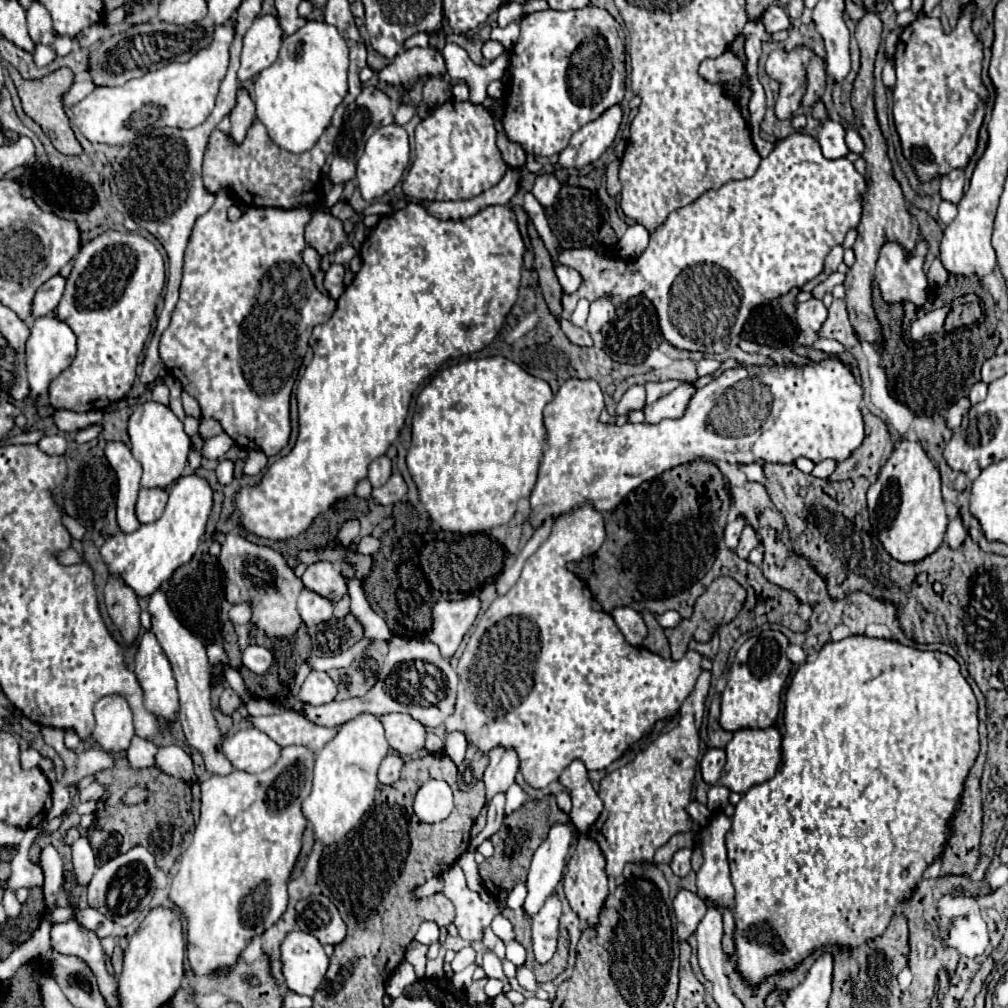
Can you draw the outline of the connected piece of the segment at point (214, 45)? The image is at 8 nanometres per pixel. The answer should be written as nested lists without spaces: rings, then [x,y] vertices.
[[[235,15],[217,25],[211,45],[199,49],[187,63],[169,63],[161,69],[145,73],[139,79],[127,81],[121,87],[97,87],[89,97],[73,105],[71,111],[75,125],[91,143],[109,145],[123,145],[133,141],[137,133],[147,133],[157,127],[193,129],[201,125],[213,111],[219,83],[227,73],[229,47],[235,37],[235,25]]]

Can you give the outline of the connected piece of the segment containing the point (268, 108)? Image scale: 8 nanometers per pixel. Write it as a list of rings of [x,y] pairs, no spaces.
[[[307,21],[297,33],[283,39],[277,61],[257,75],[253,89],[257,119],[265,125],[267,135],[277,147],[289,153],[303,153],[309,151],[319,141],[319,137],[331,123],[333,111],[347,95],[347,67],[349,67],[349,49],[345,41],[341,41],[341,35],[337,33],[337,29],[333,29],[333,25],[327,25],[323,21]]]

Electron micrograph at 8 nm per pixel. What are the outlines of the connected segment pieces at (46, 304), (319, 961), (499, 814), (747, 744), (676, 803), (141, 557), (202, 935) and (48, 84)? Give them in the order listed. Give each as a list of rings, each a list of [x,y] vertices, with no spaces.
[[[61,275],[51,277],[47,283],[43,283],[35,297],[33,297],[33,307],[31,307],[31,317],[43,317],[55,311],[57,303],[61,301],[63,295],[63,287],[65,287],[65,279]]]
[[[291,931],[281,941],[281,973],[291,991],[313,997],[327,967],[329,957],[317,937],[303,931]]]
[[[499,793],[489,803],[489,809],[487,809],[487,825],[485,825],[485,829],[477,837],[471,839],[471,843],[469,843],[471,849],[477,849],[485,839],[491,839],[499,831],[499,827],[503,823],[503,807],[505,807],[505,795]]]
[[[777,727],[767,729],[739,729],[733,733],[733,739],[727,743],[727,763],[723,767],[719,783],[725,785],[729,791],[735,793],[747,793],[753,785],[769,781],[781,761],[781,731]]]
[[[703,671],[695,689],[681,705],[675,729],[659,735],[643,751],[639,751],[631,763],[607,773],[601,779],[599,797],[603,801],[603,811],[589,827],[587,835],[603,851],[607,861],[605,871],[609,877],[619,877],[625,863],[651,863],[653,853],[675,833],[691,831],[691,817],[685,807],[691,801],[693,791],[699,757],[699,727],[705,713],[709,679],[711,673]]]
[[[197,475],[181,477],[173,483],[169,491],[169,501],[161,519],[149,525],[141,525],[133,533],[119,531],[109,537],[101,547],[103,561],[107,563],[109,575],[121,579],[133,589],[137,597],[149,597],[155,593],[163,581],[167,581],[173,571],[191,561],[197,545],[205,533],[205,523],[211,513],[213,491],[209,483]]]
[[[293,745],[283,749],[279,761],[259,775],[233,771],[229,777],[213,775],[203,781],[201,819],[185,845],[179,871],[169,891],[169,899],[187,919],[187,957],[195,975],[213,975],[233,969],[247,943],[275,925],[285,913],[289,875],[301,851],[301,837],[307,825],[301,803],[311,793],[313,763],[309,749]]]
[[[9,67],[9,75],[19,91],[19,97],[21,97],[21,103],[23,103],[23,109],[25,113],[51,137],[53,145],[57,151],[61,151],[63,155],[81,155],[83,153],[83,147],[79,145],[79,141],[75,139],[73,135],[73,129],[71,129],[71,121],[63,109],[63,95],[69,91],[69,87],[73,85],[73,73],[71,69],[63,67],[63,69],[57,69],[53,71],[51,75],[39,79],[39,81],[27,81],[19,75],[17,69]]]

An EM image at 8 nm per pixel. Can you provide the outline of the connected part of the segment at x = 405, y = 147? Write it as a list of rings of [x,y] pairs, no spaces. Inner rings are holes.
[[[391,123],[387,127],[379,127],[369,137],[365,151],[357,161],[357,181],[359,181],[359,191],[365,201],[373,201],[397,185],[397,181],[403,177],[403,173],[409,165],[409,151],[411,149],[409,149],[407,131],[397,123]]]

